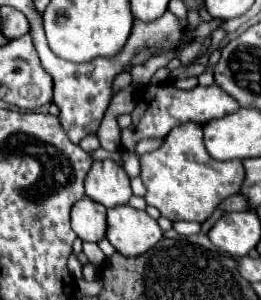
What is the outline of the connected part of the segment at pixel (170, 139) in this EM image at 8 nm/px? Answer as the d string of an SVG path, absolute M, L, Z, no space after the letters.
M186 123L184 127L174 127L160 149L152 151L152 153L144 153L140 155L140 163L142 163L142 183L146 185L146 203L156 207L162 217L170 219L170 221L196 221L196 223L204 223L208 219L208 215L212 215L212 211L230 195L236 195L240 191L240 185L244 181L244 169L242 169L242 161L216 161L208 155L204 141L202 141L202 125L196 123Z

